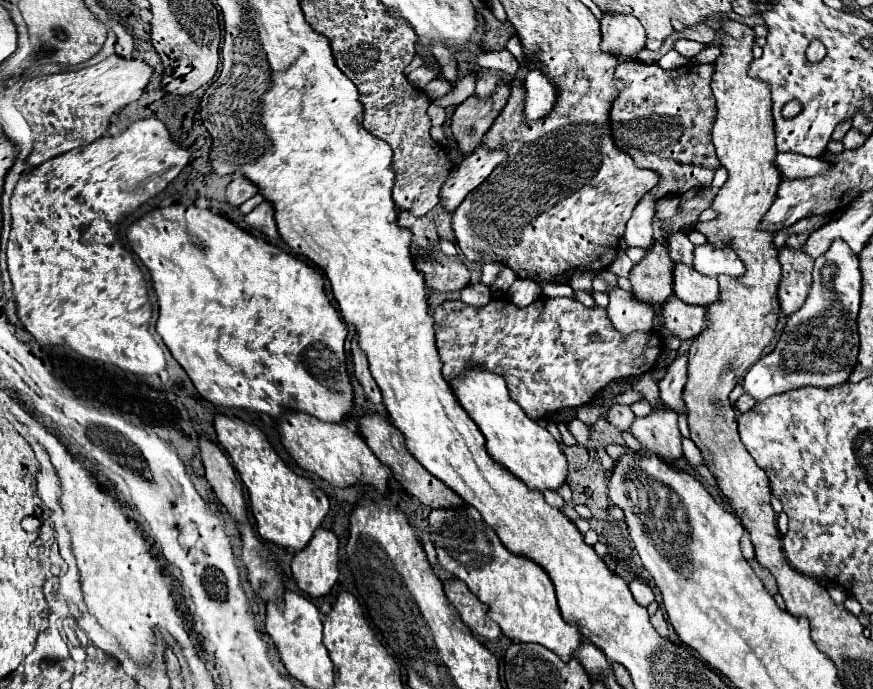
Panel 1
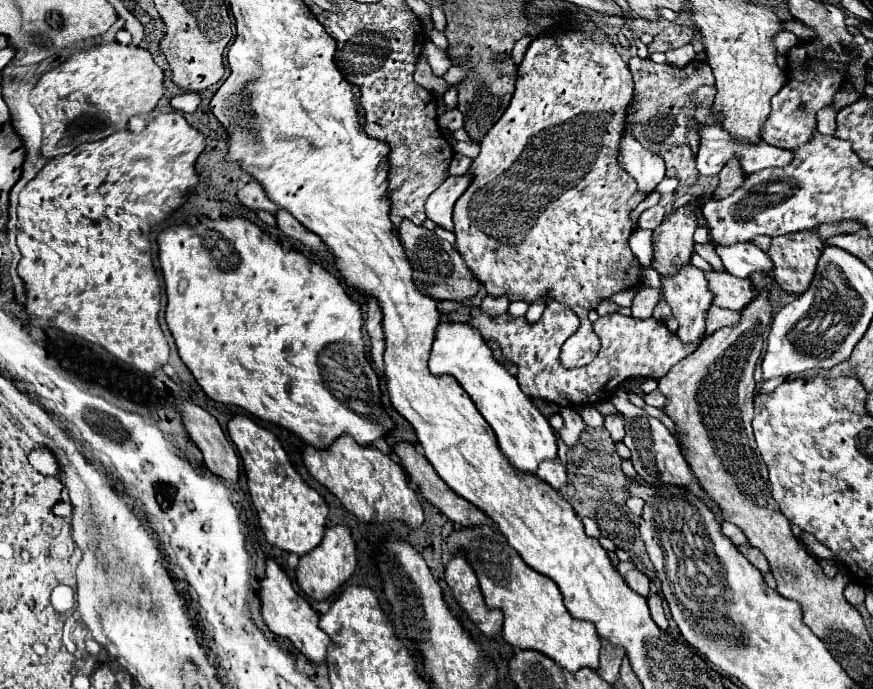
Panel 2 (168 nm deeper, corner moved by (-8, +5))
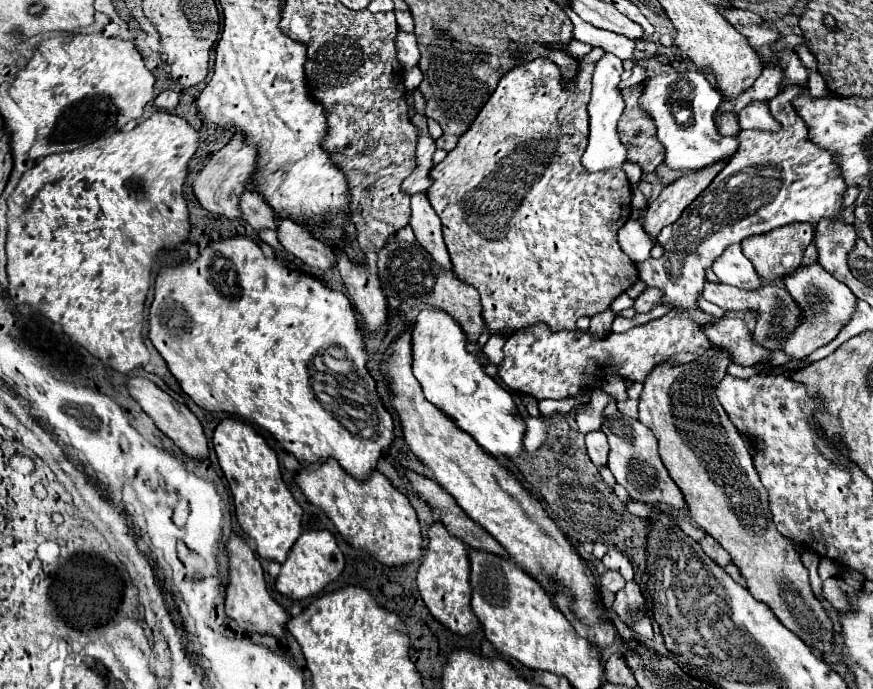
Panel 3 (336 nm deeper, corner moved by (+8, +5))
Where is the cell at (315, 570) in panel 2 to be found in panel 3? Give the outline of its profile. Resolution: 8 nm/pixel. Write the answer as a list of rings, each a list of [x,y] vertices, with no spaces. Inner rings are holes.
[[[310,530],[296,540],[296,546],[292,546],[274,586],[280,594],[292,600],[302,600],[302,598],[318,594],[326,584],[336,580],[342,570],[344,570],[344,556],[334,536],[328,530]]]

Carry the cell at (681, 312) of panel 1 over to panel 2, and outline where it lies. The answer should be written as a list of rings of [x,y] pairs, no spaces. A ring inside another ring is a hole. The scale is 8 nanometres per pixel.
[[[710,306],[708,314],[706,314],[706,334],[714,334],[722,326],[732,326],[738,322],[738,318],[740,318],[740,312]]]

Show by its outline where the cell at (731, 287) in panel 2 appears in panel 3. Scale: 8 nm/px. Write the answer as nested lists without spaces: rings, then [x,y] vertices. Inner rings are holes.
[[[782,280],[764,282],[758,290],[742,290],[742,288],[734,288],[728,284],[706,282],[702,294],[708,302],[725,310],[752,310],[752,312],[756,312],[758,320],[756,320],[756,328],[754,328],[752,336],[756,338],[758,344],[762,344],[768,350],[780,350],[780,334],[784,334],[784,330],[792,330],[792,326],[796,326],[796,318],[800,318],[800,308],[796,306],[796,302],[792,302],[792,296],[788,294],[788,290],[784,290]]]

